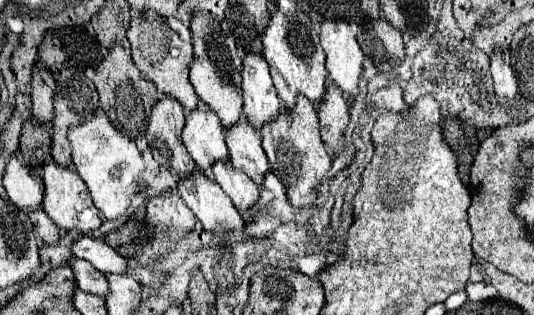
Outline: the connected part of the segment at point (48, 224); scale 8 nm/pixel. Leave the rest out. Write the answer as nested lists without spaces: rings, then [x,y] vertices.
[[[41,206],[35,208],[35,210],[29,210],[27,214],[29,214],[29,218],[31,218],[33,226],[35,226],[37,236],[39,236],[43,242],[47,242],[47,244],[55,244],[55,242],[59,240],[59,230],[57,230],[55,222],[43,212]]]

